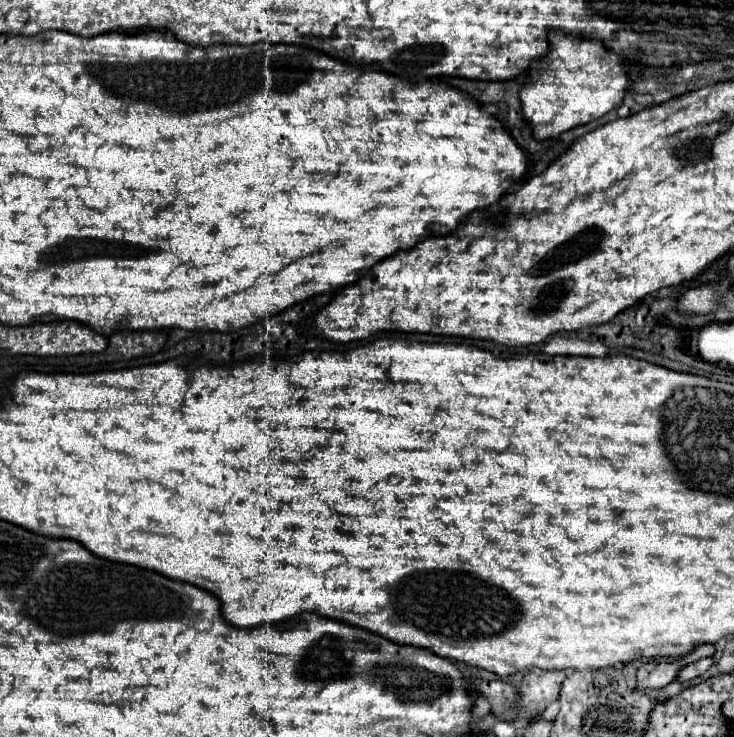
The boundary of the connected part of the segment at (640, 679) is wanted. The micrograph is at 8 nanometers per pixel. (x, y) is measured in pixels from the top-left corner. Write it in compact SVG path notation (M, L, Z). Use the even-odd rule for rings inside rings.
M700 646L696 652L690 652L688 656L680 658L678 662L662 662L662 660L650 660L646 664L642 664L636 672L636 690L642 692L642 690L660 690L664 686L668 686L678 670L688 664L688 662L694 662L694 660L700 660L700 658L706 658L706 656L712 656L714 654L714 646Z

